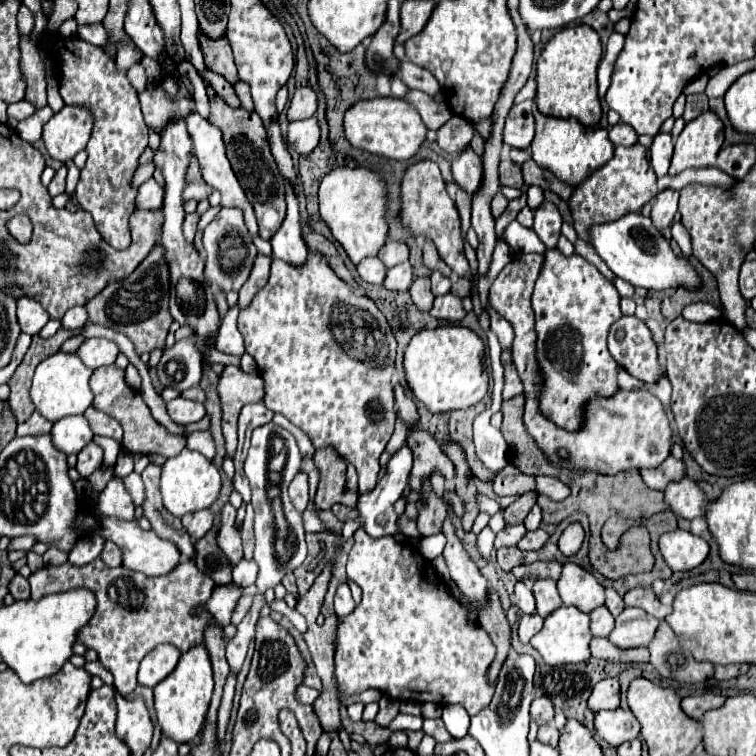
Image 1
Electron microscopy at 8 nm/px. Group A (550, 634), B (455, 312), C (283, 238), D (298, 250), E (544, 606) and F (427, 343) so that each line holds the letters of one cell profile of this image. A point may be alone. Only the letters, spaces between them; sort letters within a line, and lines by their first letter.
A
B
C D
E
F

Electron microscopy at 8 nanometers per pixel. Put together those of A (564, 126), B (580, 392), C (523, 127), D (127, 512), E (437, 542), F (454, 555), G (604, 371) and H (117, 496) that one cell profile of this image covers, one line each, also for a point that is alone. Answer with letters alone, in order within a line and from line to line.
A
B G
C
D H
E
F

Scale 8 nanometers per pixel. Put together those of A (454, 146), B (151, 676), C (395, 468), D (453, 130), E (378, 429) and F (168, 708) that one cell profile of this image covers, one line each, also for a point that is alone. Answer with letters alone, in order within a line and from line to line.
A D
B
C
E
F

